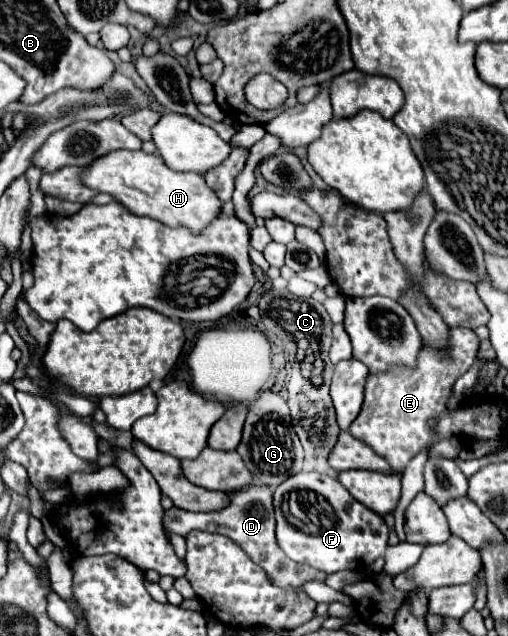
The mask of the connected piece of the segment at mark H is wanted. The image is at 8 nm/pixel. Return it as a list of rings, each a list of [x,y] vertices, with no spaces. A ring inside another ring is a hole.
[[[122,149],[108,153],[88,167],[84,181],[90,189],[112,195],[136,215],[154,217],[170,227],[182,225],[192,233],[202,233],[202,229],[206,229],[206,225],[210,225],[222,213],[222,201],[206,185],[206,179],[200,173],[170,171],[162,157],[148,155],[144,151]]]

